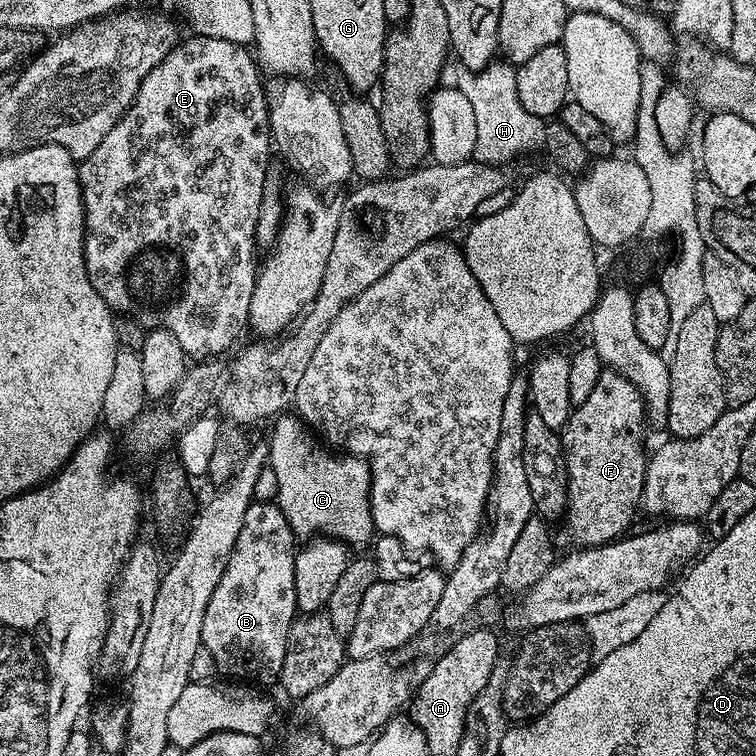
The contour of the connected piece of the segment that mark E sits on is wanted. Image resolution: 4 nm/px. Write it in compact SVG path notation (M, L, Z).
M197 34L190 36L189 40L181 39L176 47L170 50L170 54L166 54L166 58L162 58L162 62L158 62L158 66L154 66L150 70L150 74L146 74L146 78L140 83L140 89L134 98L134 102L126 110L124 117L116 123L114 130L110 130L110 134L106 134L106 138L102 138L102 143L98 146L98 150L94 150L94 154L90 154L85 160L79 161L80 190L82 192L82 202L84 203L84 261L86 262L86 274L94 286L94 290L98 290L98 294L108 303L113 313L121 316L131 316L137 323L143 325L144 328L148 330L153 328L165 328L166 330L170 330L170 334L174 334L174 338L178 338L178 343L181 344L185 356L189 358L212 358L208 356L222 355L243 332L245 334L248 328L251 296L254 294L257 276L256 264L252 262L252 255L255 254L256 247L258 247L256 223L258 222L258 214L262 206L262 198L264 197L264 183L268 181L270 175L270 169L268 169L268 144L270 148L268 106L270 100L266 92L264 96L264 84L260 81L262 72L258 67L258 61L255 55L253 55L245 45L235 44L223 38L206 37Z

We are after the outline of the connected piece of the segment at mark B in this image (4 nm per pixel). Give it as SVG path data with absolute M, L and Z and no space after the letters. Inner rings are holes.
M254 502L246 510L242 530L228 556L226 570L222 570L222 578L218 578L218 584L214 586L214 594L210 594L210 604L206 606L206 618L202 618L200 643L210 650L221 677L252 686L275 685L279 681L292 621L298 616L294 598L294 558L297 551L297 537L293 536L290 522L286 522L286 514L282 514L279 504Z

